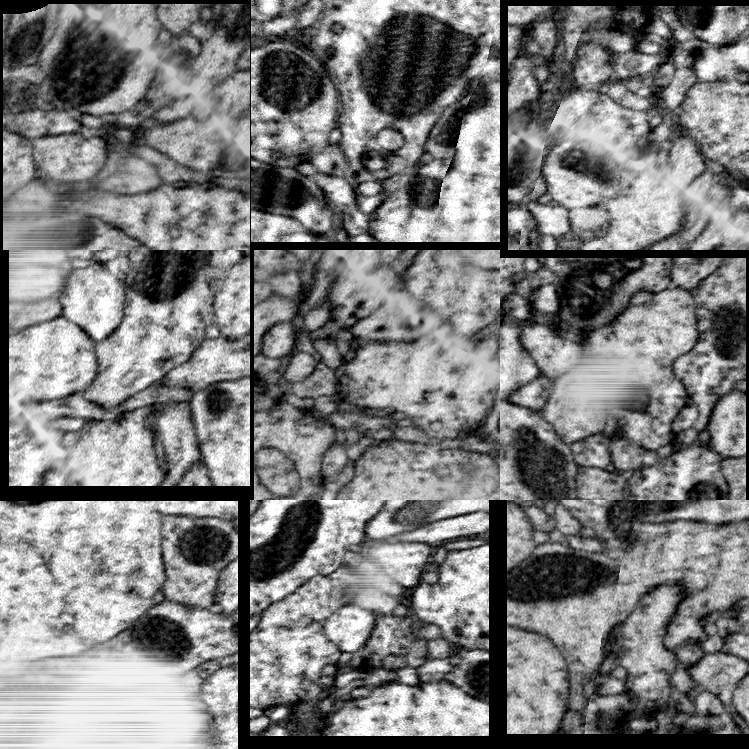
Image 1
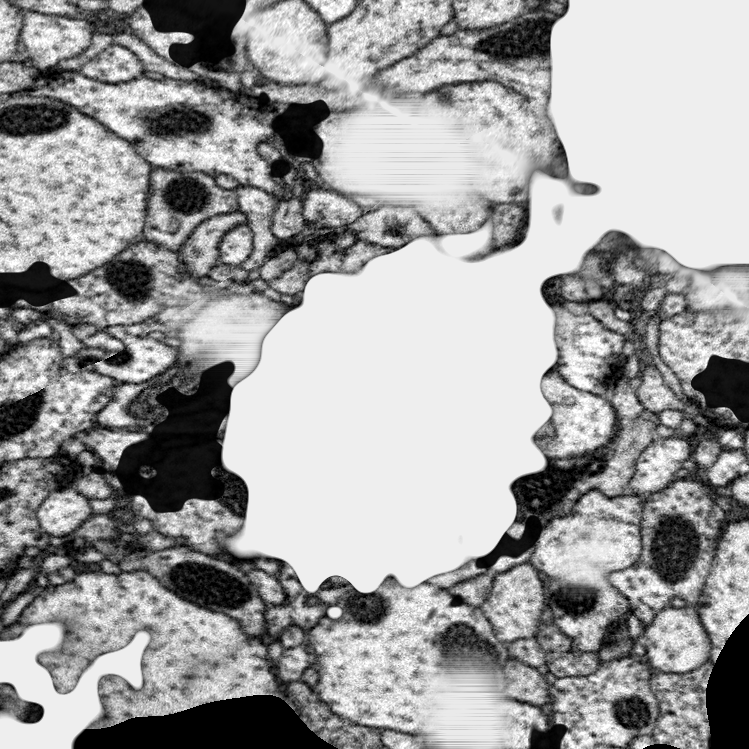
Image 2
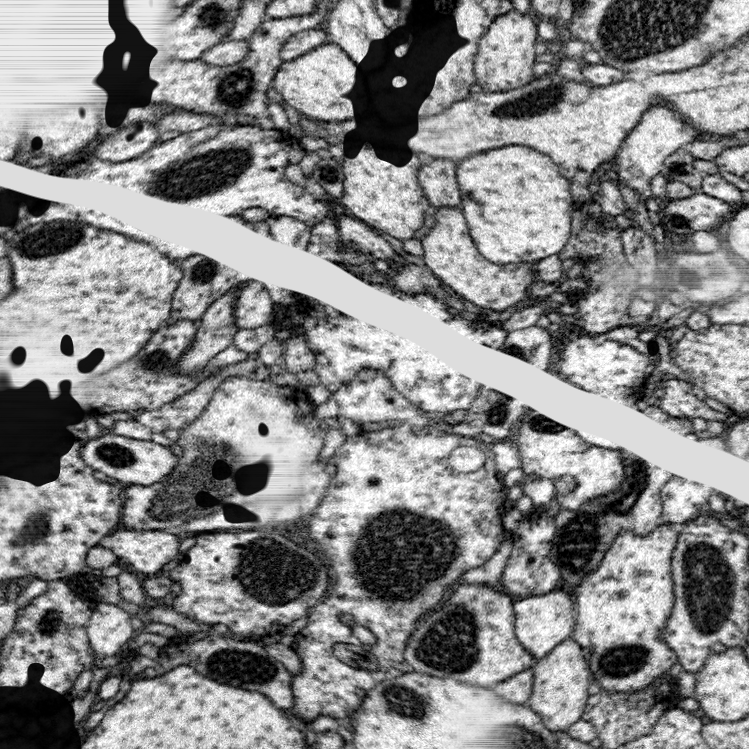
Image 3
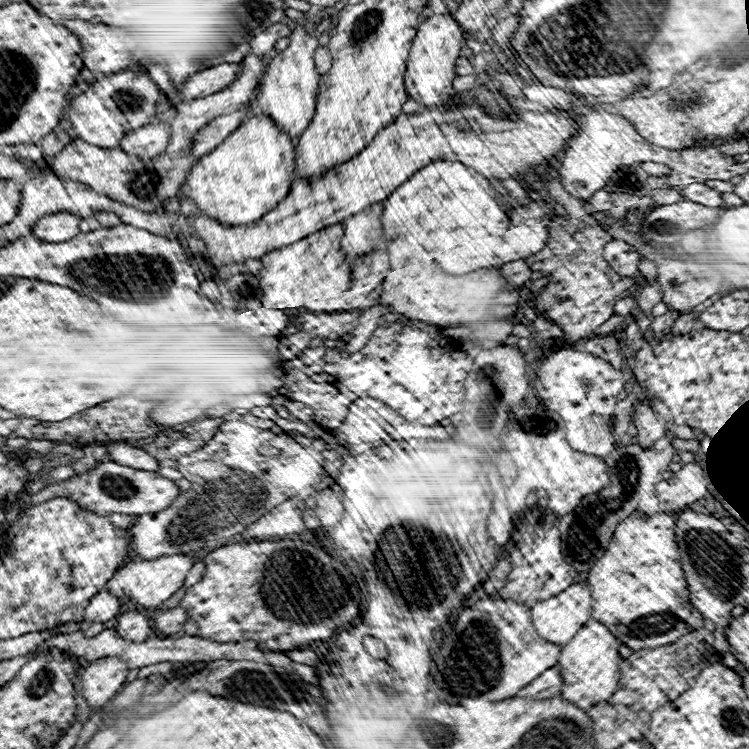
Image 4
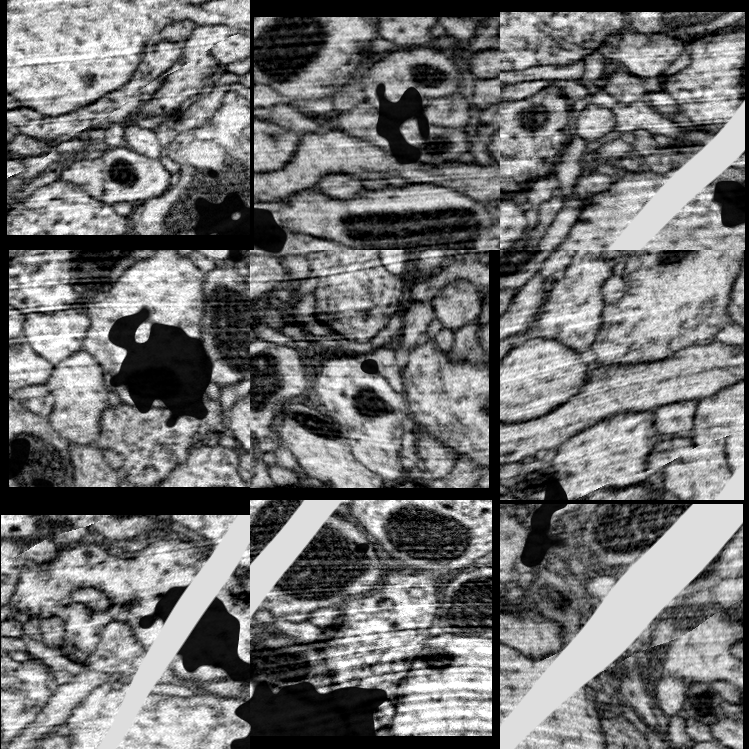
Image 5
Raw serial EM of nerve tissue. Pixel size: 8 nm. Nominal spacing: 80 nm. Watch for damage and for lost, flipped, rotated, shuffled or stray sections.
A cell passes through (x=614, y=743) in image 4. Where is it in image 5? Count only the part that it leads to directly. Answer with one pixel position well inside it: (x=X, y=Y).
(x=95, y=480)

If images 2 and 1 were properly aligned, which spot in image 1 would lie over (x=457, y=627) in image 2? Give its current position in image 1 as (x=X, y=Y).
(x=522, y=432)

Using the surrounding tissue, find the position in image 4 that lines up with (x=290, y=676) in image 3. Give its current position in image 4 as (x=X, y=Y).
(x=328, y=704)

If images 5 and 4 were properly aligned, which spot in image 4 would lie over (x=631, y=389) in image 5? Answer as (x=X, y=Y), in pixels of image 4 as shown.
(x=329, y=191)

